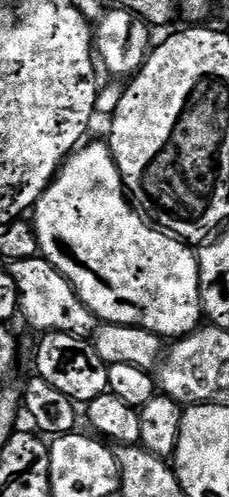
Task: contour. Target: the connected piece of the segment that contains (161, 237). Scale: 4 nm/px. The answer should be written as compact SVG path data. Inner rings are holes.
M103 140L91 141L77 148L60 166L60 172L31 210L30 220L38 239L39 256L45 257L55 269L66 275L82 303L86 303L101 322L142 327L157 333L161 339L187 338L189 333L201 328L204 317L198 287L197 250L149 223L145 214L134 208L112 158L112 148Z

